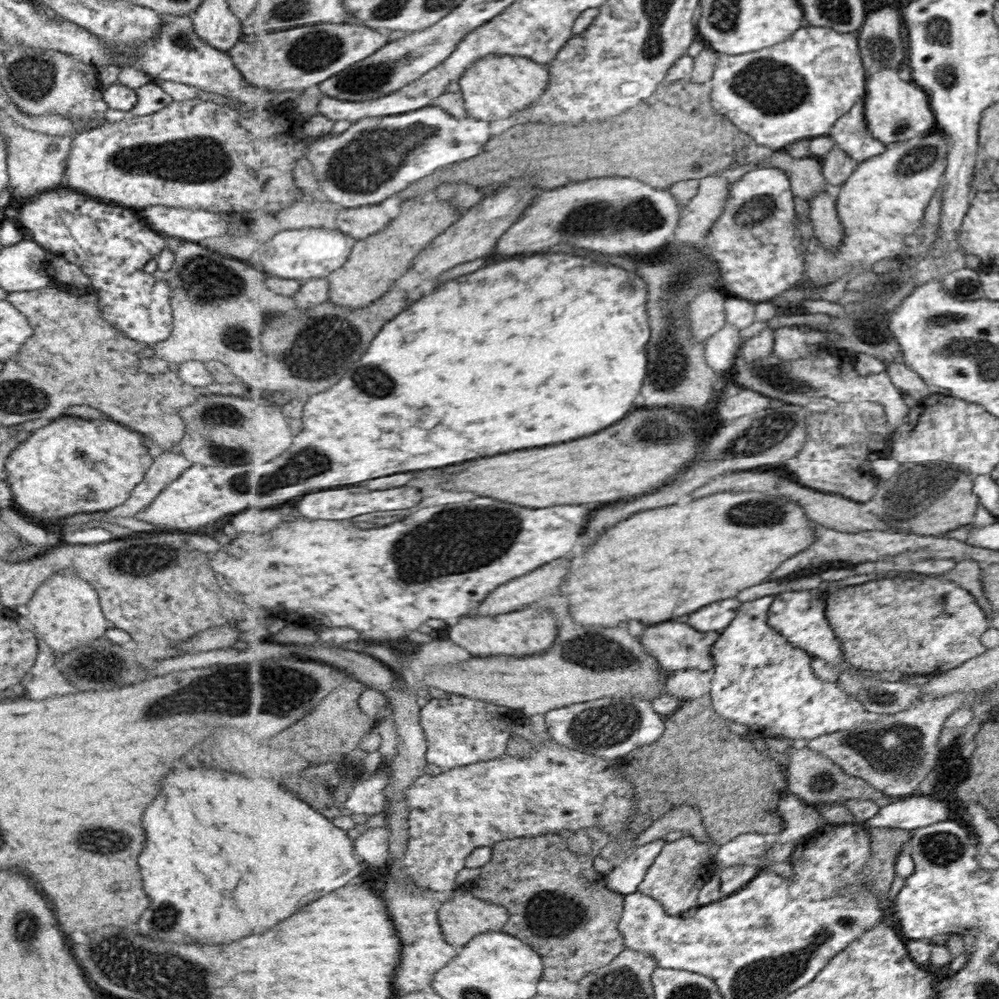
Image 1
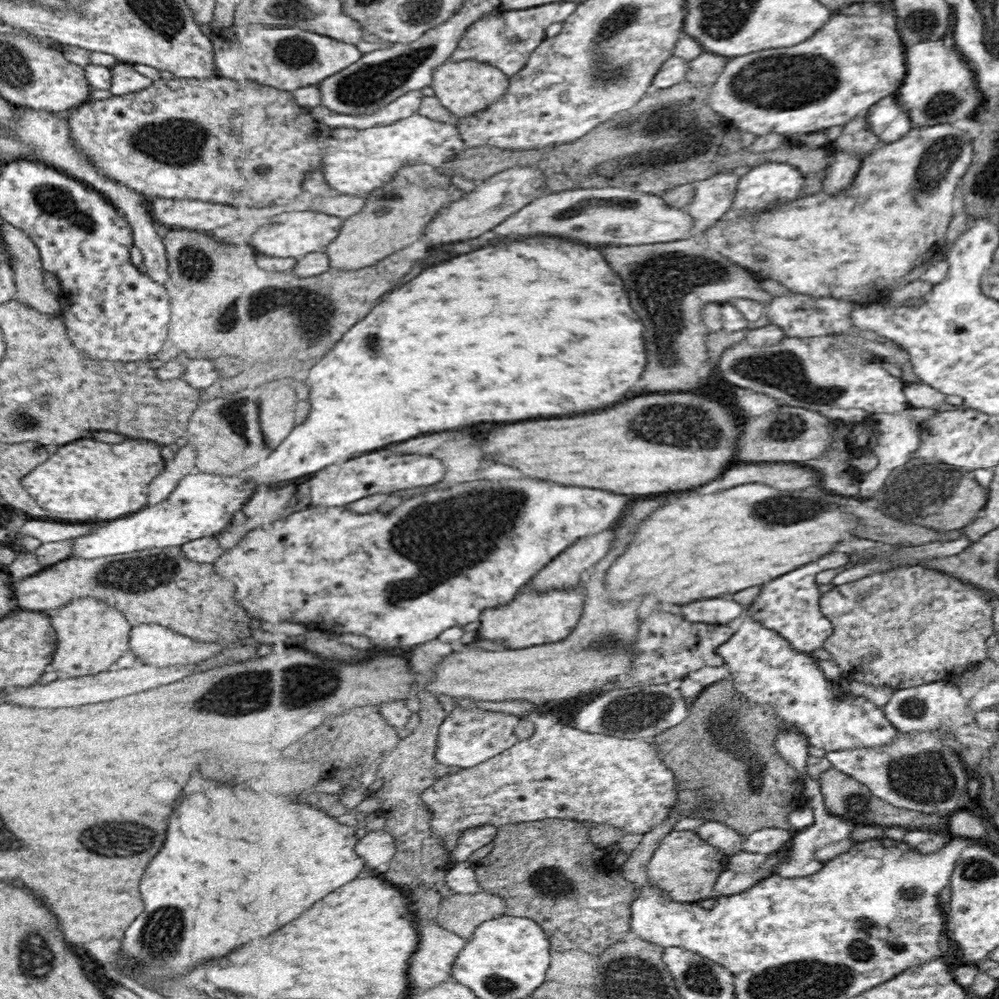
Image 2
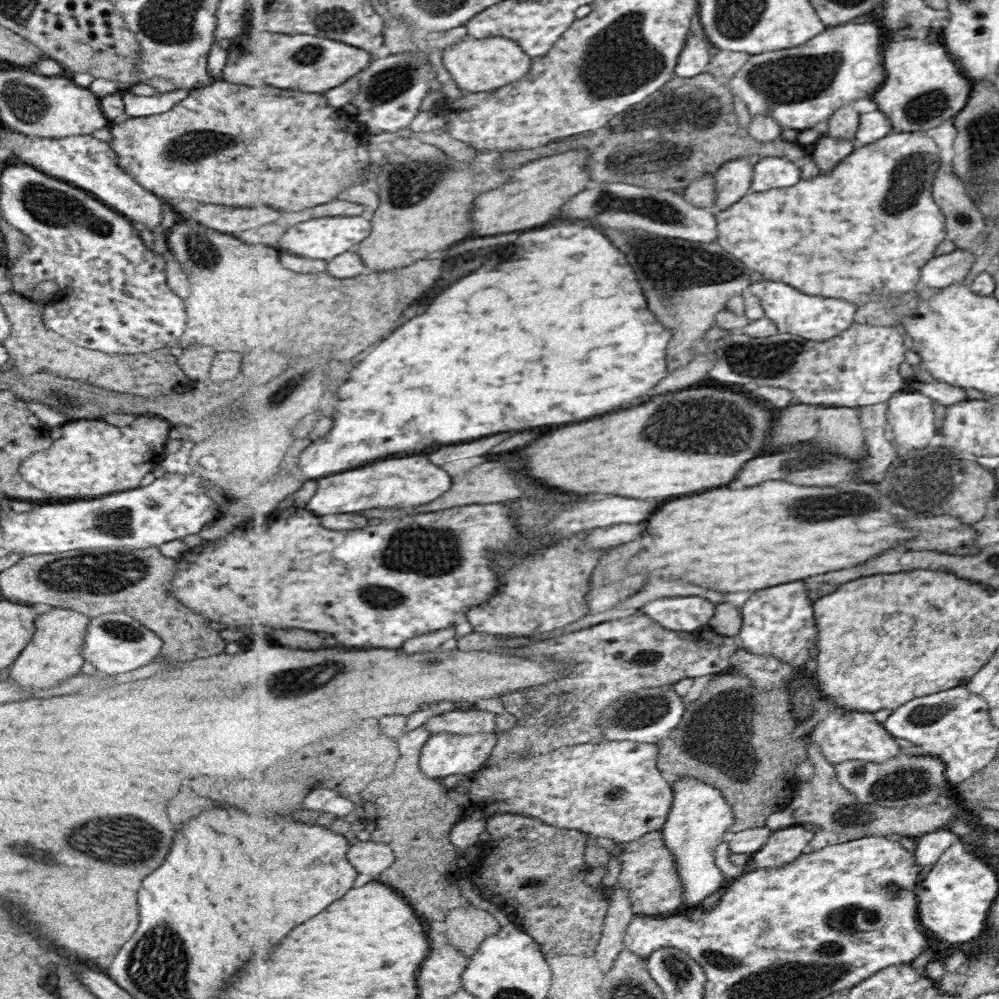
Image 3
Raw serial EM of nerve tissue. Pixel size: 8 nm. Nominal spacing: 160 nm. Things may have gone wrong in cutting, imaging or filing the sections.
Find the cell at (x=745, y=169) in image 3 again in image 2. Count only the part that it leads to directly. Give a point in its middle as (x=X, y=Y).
(x=715, y=196)

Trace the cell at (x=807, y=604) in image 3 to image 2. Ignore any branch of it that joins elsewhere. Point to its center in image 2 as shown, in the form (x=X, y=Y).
(x=791, y=606)

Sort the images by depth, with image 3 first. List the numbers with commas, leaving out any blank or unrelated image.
3, 2, 1

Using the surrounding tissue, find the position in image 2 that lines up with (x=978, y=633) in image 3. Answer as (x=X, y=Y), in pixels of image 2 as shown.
(x=971, y=622)

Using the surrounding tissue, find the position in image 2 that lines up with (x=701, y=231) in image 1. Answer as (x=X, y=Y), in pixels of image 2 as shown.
(x=691, y=233)

